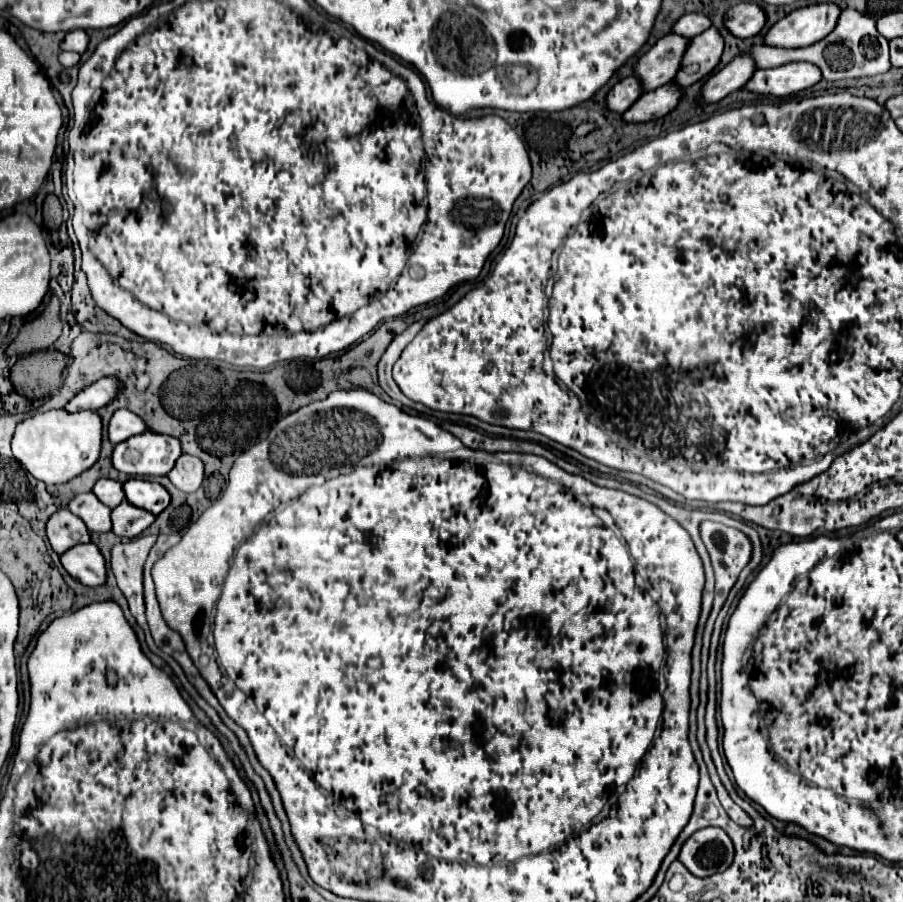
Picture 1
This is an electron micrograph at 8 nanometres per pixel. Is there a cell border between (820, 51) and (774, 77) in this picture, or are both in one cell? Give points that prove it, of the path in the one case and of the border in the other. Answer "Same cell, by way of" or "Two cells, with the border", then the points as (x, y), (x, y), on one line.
Two cells, with the border (758, 69), (776, 68), (791, 62), (810, 62), (821, 69), (823, 82)

